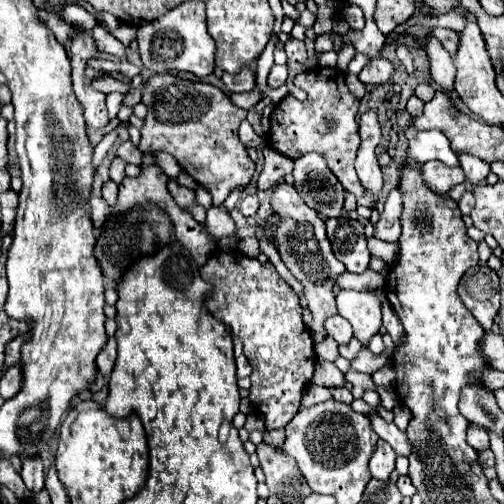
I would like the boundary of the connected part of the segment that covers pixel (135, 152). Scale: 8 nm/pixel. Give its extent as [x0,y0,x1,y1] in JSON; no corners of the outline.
[116,141,144,165]

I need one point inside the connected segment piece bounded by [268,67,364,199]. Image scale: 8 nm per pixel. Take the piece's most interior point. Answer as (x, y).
(296, 127)

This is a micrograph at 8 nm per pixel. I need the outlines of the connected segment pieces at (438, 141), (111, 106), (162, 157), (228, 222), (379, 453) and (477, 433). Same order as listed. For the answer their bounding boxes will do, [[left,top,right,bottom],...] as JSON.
[[406,125,458,167],[106,93,124,121],[152,151,182,177],[206,207,238,239],[370,441,396,481],[468,425,490,451]]

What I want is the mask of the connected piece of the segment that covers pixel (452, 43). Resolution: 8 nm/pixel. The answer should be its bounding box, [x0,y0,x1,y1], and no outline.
[432,27,458,57]

